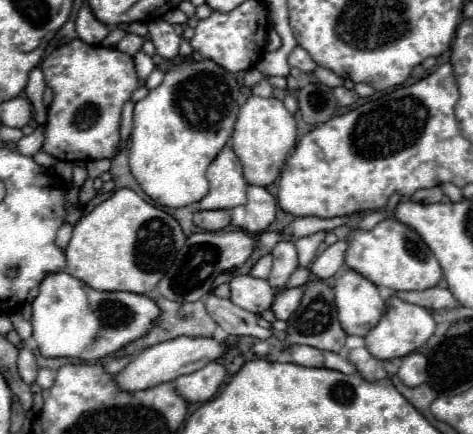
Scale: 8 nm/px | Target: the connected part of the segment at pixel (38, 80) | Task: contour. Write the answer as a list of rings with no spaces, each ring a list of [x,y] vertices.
[[[34,68],[30,72],[30,78],[28,78],[28,84],[26,84],[26,96],[28,100],[32,102],[36,114],[34,118],[36,120],[46,120],[46,106],[42,104],[42,92],[44,92],[46,84],[44,84],[44,76],[42,76],[42,70],[40,68]]]

